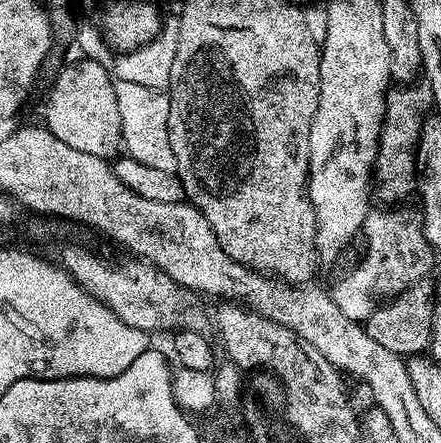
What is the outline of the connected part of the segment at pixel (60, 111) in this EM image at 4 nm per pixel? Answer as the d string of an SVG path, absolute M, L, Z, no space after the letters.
M84 57L78 60L78 63L73 63L58 73L57 80L45 99L44 126L55 133L59 141L71 145L71 149L91 153L91 157L112 160L123 147L114 76L105 63Z

